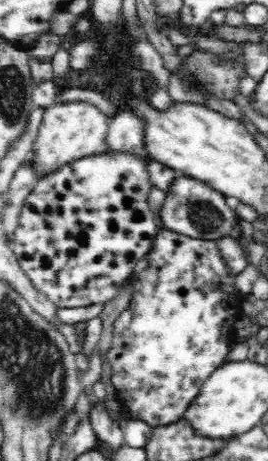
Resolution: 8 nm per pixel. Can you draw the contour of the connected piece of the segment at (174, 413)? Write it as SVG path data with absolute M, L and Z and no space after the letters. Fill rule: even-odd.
M160 227L148 252L148 267L133 283L128 310L112 323L112 345L104 357L127 419L144 421L152 429L176 424L206 379L227 362L236 339L234 323L243 314L244 295L234 288L234 279L213 240L194 239Z

